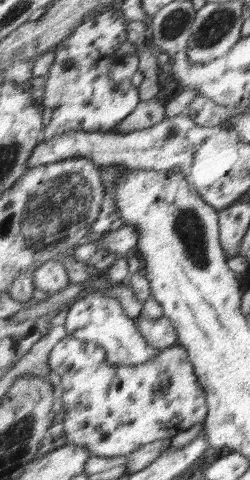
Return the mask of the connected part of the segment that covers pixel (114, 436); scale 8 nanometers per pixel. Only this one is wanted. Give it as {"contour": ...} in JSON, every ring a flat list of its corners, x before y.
{"contour":[[68,335,52,352,50,368,62,377,65,392,64,406,67,409,63,425,67,443,73,446,88,447,93,456,128,456,150,443,162,439,174,439,192,427,204,425,208,417,209,398,207,390,200,384,192,364,191,355,184,345,176,345,154,357,142,366,116,366,108,359,107,348,98,342]]}

